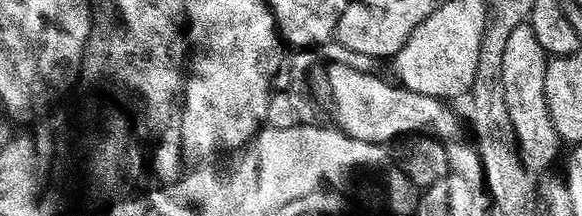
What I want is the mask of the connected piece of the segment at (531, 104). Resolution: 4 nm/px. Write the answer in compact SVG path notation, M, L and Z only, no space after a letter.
M529 24L512 28L508 36L508 45L504 48L504 101L508 104L508 116L512 116L512 128L516 132L518 147L522 150L522 159L526 169L531 172L546 170L564 150L562 138L552 124L548 112L548 100L544 96L544 76L548 55L540 48L536 32Z

